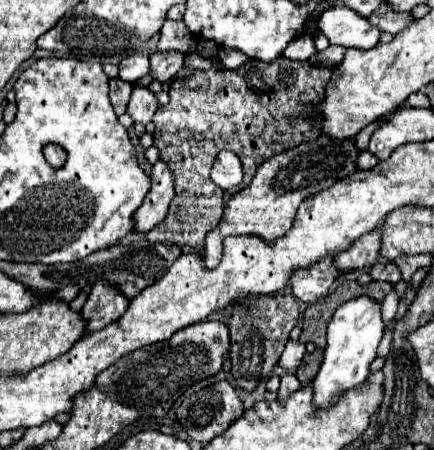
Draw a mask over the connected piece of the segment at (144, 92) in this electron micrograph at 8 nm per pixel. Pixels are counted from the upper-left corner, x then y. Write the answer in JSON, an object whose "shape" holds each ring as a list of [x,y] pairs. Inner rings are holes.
{"shape":[[[135,86],[133,94],[131,94],[131,100],[129,100],[127,114],[131,114],[131,118],[135,122],[149,124],[153,114],[155,114],[155,110],[157,110],[157,106],[159,106],[157,98],[147,86]]]}

